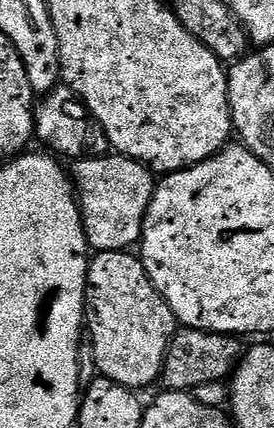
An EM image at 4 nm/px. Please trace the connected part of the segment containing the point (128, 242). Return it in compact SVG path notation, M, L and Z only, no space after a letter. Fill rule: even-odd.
M122 155L84 157L70 166L69 176L75 186L79 211L83 214L83 230L92 250L100 253L127 251L140 244L145 215L157 184L152 170L144 162Z

